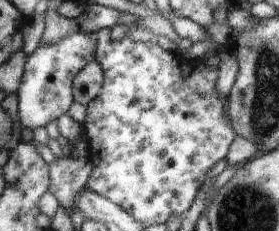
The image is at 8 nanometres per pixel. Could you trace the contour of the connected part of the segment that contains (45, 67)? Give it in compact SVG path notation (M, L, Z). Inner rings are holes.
M74 32L61 38L59 42L41 44L26 59L23 76L18 90L18 114L21 128L34 132L37 128L45 128L53 120L71 110L75 97L72 95L73 79L96 56L95 33Z

